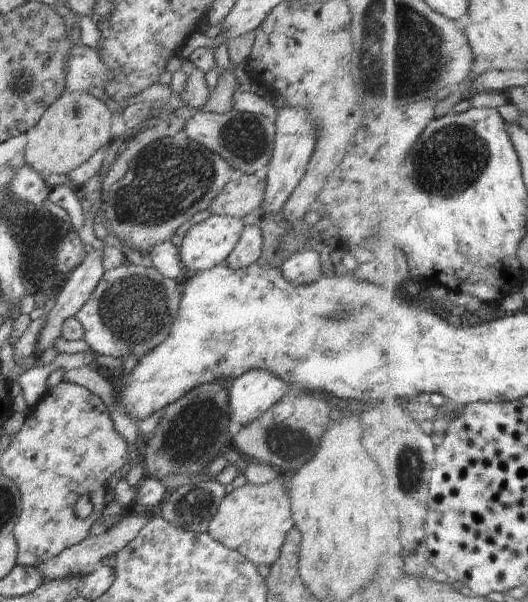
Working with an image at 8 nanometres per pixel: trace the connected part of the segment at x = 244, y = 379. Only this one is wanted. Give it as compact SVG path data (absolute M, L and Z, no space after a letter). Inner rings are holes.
M253 370L247 371L241 377L231 381L227 391L227 413L229 423L238 422L241 427L257 421L267 409L271 409L276 401L279 401L285 394L292 392L292 387L283 381L281 377L269 373L269 371Z

